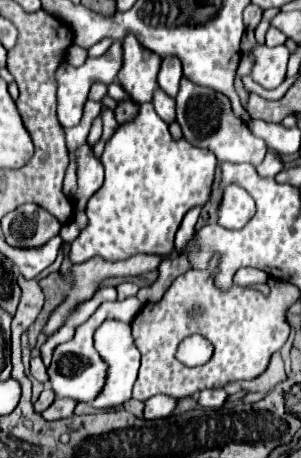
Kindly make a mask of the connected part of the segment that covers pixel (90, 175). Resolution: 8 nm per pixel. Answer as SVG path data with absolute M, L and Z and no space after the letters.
M84 144L78 152L78 192L76 192L76 210L84 212L88 200L96 192L96 188L102 186L104 180L104 168L100 160L92 154L90 146Z

